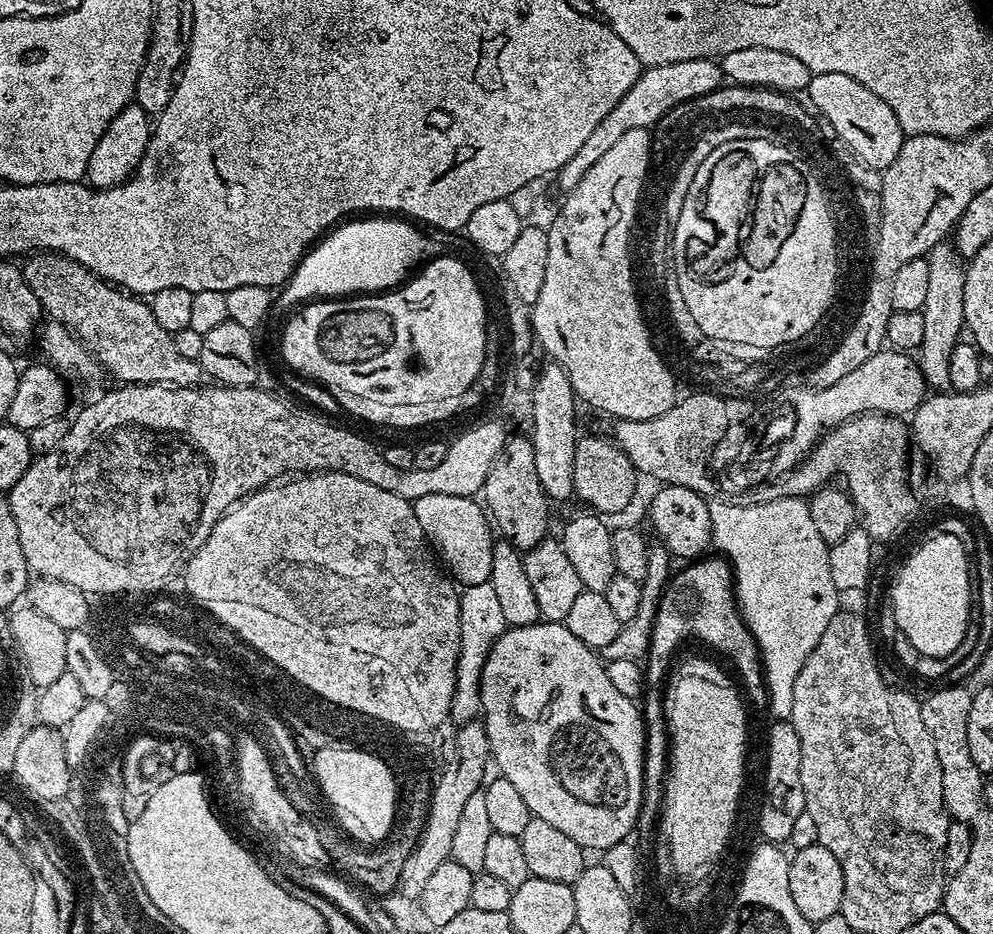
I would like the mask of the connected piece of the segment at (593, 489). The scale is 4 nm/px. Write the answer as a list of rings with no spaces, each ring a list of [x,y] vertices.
[[[581,435],[577,439],[574,450],[574,496],[577,501],[580,499],[582,503],[589,504],[592,507],[589,509],[596,514],[624,512],[636,496],[638,473],[616,441],[604,436]]]

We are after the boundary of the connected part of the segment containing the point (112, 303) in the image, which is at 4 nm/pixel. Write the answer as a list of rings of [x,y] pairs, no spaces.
[[[59,252],[31,253],[21,265],[23,277],[40,302],[41,311],[53,322],[70,329],[88,349],[93,359],[100,363],[120,384],[167,384],[174,388],[194,388],[205,383],[206,377],[199,360],[182,358],[174,347],[172,333],[163,330],[155,321],[145,299],[114,287],[100,276],[87,271],[80,263]]]

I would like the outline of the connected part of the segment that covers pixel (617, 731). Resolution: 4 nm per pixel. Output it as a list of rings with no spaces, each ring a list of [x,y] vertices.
[[[537,622],[521,628],[509,627],[500,635],[498,642],[488,652],[488,657],[480,679],[480,712],[484,733],[488,736],[488,751],[491,759],[500,769],[499,775],[515,786],[518,794],[526,801],[529,813],[542,822],[550,822],[550,826],[562,830],[569,838],[574,838],[585,850],[597,848],[603,850],[614,846],[614,842],[627,840],[637,827],[640,816],[640,804],[643,802],[644,788],[644,742],[646,739],[646,720],[638,707],[637,701],[618,694],[617,688],[606,678],[605,661],[586,642],[578,642],[570,630],[562,622]]]

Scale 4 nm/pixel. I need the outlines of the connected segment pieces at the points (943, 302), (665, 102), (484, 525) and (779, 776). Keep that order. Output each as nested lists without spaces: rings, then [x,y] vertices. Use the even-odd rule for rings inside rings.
[[[945,242],[934,246],[926,257],[930,266],[930,287],[922,309],[926,318],[926,330],[922,334],[922,346],[918,349],[918,363],[923,370],[924,380],[929,389],[946,392],[951,389],[950,354],[954,346],[961,343],[960,331],[965,331],[964,323],[964,273],[965,265],[956,255],[955,247]]]
[[[715,59],[710,60],[687,60],[686,62],[670,62],[666,66],[658,66],[653,63],[641,71],[640,76],[636,79],[634,86],[622,96],[618,106],[598,122],[598,130],[590,133],[590,138],[582,142],[582,147],[566,166],[562,166],[558,173],[560,184],[564,190],[571,190],[582,182],[586,170],[610,150],[610,146],[618,143],[618,138],[622,138],[630,130],[642,130],[643,128],[651,129],[662,117],[667,114],[671,108],[678,106],[682,102],[693,100],[699,96],[705,96],[715,92],[722,84],[722,68]]]
[[[426,494],[426,498],[415,500],[412,509],[418,518],[418,526],[422,526],[424,539],[438,556],[440,551],[439,559],[457,585],[469,588],[488,582],[490,562],[493,561],[494,528],[487,511],[473,497]]]
[[[791,722],[773,723],[768,732],[768,761],[764,764],[764,801],[760,804],[760,832],[765,841],[777,846],[790,838],[798,814],[804,812],[802,794],[802,746]]]

